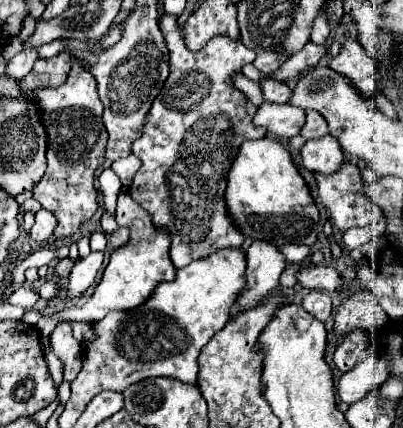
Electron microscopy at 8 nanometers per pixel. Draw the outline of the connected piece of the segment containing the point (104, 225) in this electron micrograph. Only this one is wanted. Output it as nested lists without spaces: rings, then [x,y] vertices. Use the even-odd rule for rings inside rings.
[[[103,207],[103,213],[101,213],[101,231],[105,233],[105,235],[109,235],[111,231],[115,231],[119,225],[117,225],[117,221],[115,221],[115,215],[113,213],[109,213],[105,207]]]

